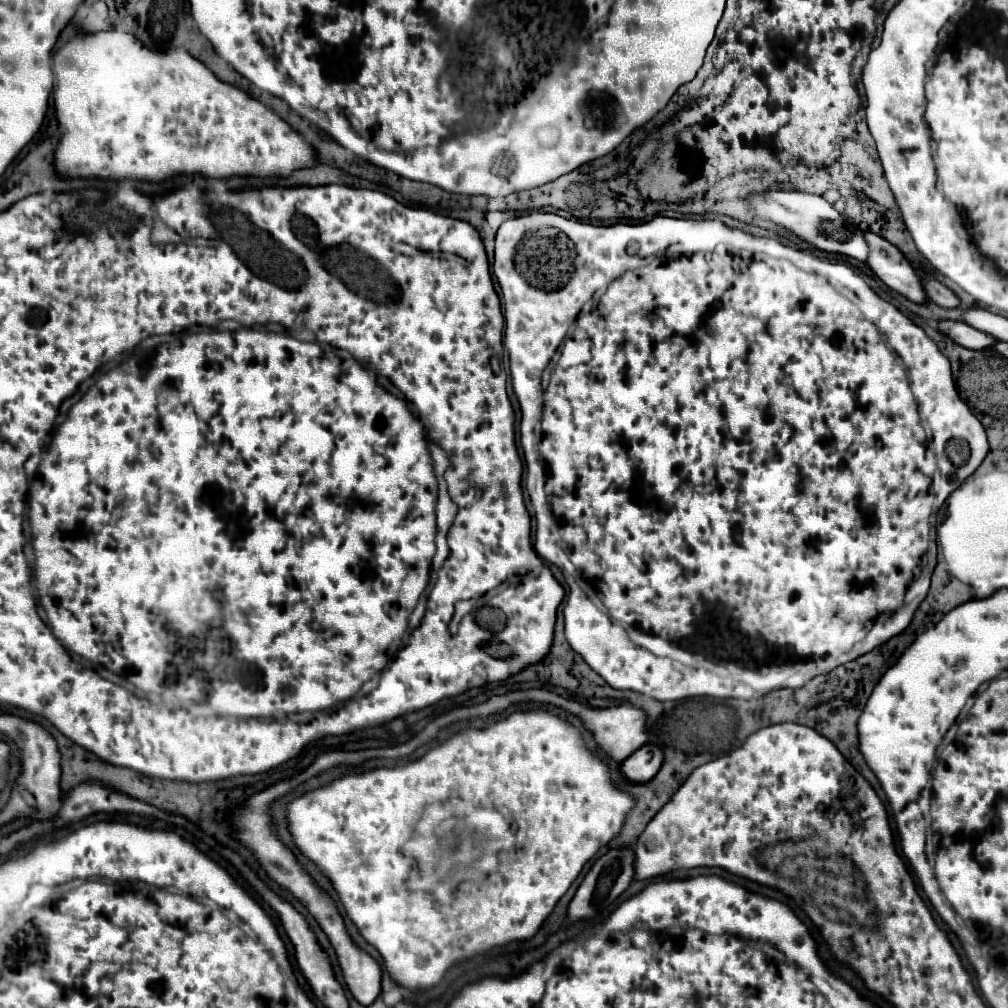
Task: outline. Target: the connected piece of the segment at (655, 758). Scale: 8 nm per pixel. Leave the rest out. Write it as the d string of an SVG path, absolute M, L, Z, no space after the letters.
M647 743L641 749L637 749L629 759L623 761L621 771L629 781L645 783L659 771L661 763L663 763L663 749L655 743Z

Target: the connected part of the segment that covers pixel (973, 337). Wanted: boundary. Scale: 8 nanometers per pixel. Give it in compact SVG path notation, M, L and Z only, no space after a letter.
M943 321L939 323L939 329L947 333L955 343L967 347L967 349L989 349L997 339L993 335L985 335L983 331L977 331L969 327L967 323L953 323L953 321Z

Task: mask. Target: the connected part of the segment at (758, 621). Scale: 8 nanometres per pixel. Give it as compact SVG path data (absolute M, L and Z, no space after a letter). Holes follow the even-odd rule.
M531 213L531 215L521 215L521 217L515 217L515 219L507 219L507 221L505 221L505 223L503 223L503 225L501 225L501 227L499 227L499 231L497 231L497 237L495 237L495 248L494 248L494 253L495 253L495 255L494 255L494 259L495 259L495 261L493 261L493 275L494 275L494 276L495 276L495 278L496 278L496 279L497 279L497 281L499 281L499 287L500 287L500 288L501 288L501 295L502 295L502 301L503 301L503 303L505 303L505 341L503 341L503 345L505 345L505 349L507 349L507 351L509 351L509 361L511 361L511 383L513 383L513 391L515 391L515 397L517 397L517 401L519 401L519 409L521 409L521 447L523 447L523 455L525 455L525 463L527 463L527 491L529 491L529 497L531 497L531 503L533 503L533 509L534 509L534 511L535 511L535 521L537 521L537 531L535 531L535 541L534 541L534 548L535 548L535 551L537 551L537 555L539 555L539 557L541 557L541 559L545 559L545 561L546 561L546 562L547 562L547 563L549 563L549 564L553 564L553 565L556 565L556 566L557 566L557 567L558 567L558 568L559 568L559 569L560 569L560 570L561 570L561 572L562 572L562 574L563 574L563 576L564 576L564 581L565 581L565 583L566 583L566 585L567 585L567 587L568 587L568 588L569 588L569 597L567 597L567 603L565 603L565 609L563 609L563 613L565 613L565 637L567 637L567 641L569 641L569 645L571 645L571 647L573 647L573 649L575 649L575 651L577 651L577 653L579 653L579 655L581 655L581 657L583 657L583 659L585 659L585 663L587 663L587 665L589 665L589 667L591 667L591 669L593 669L593 671L595 671L595 673L599 673L599 675L601 675L601 677L603 677L603 679L605 679L605 681L607 681L607 683L609 683L609 685L611 685L611 687L613 687L613 689L629 689L629 691L637 691L637 693L643 693L643 695L649 695L649 697L653 697L653 699L657 699L657 701L673 701L673 699L685 699L685 697L701 697L701 696L709 696L709 697L713 697L713 698L715 698L715 699L720 699L720 700L724 700L724 699L725 699L725 700L726 700L726 699L729 699L729 698L733 698L733 699L734 699L734 698L742 698L742 700L749 700L749 698L761 698L761 697L763 697L763 696L764 696L764 695L766 695L766 694L767 694L767 693L769 693L769 692L771 692L771 691L773 691L773 690L778 690L778 689L779 689L779 673L781 673L781 677L783 677L783 675L789 675L789 671L785 671L785 669L791 669L791 671L793 671L793 665L791 665L791 664L784 664L784 665L783 665L783 664L782 664L782 665L773 665L773 663L781 663L781 659L783 659L783 661L785 661L785 663L791 663L791 661L793 661L793 663L797 663L797 661L801 661L801 657L805 657L805 659L808 659L808 660L803 660L803 661L811 661L811 663L813 663L813 669L811 669L811 673L809 673L809 675L805 675L805 679L809 679L809 677L813 677L813 678L814 678L814 677L816 677L816 676L818 676L818 675L824 675L824 674L827 674L827 673L829 673L829 672L830 672L830 671L832 671L832 670L833 670L833 669L834 669L834 668L835 668L835 667L838 667L838 666L840 666L840 665L843 665L843 664L844 664L844 663L847 663L847 661L853 661L853 659L857 659L857 657L861 657L861 655L865 655L865 653L869 653L869 651L871 651L871 649L875 649L875 647L877 647L877 645L883 645L883 643L885 643L885 641L889 641L889 639L891 639L891 637L895 637L895 635L899 635L899 633L901 633L901 631L905 631L905 627L907 627L907 625L909 625L909 623L911 623L911 619L913 619L913 615L915 615L915 611L917 611L917 607L919 607L919 605L921 605L921 601L923 601L923 599L925 599L925 597L927 597L927 591L929 591L929 583L931 583L931 575L933 575L933 569L935 569L935 565L937 565L937 544L936 544L936 538L937 538L937 523L934 523L934 522L937 522L937 512L938 512L938 510L939 510L939 507L941 507L941 506L942 506L942 505L943 505L943 501L945 501L945 499L947 499L947 497L949 497L949 495L951 495L951 493L953 493L953 491L955 491L955 489L957 489L957 487L959 487L959 485L961 485L961 483L963 483L963 481L965 481L965 479L967 479L967 477L969 477L969 475L973 475L973 473L975 473L975 469L977 469L977 467L979 467L979 465L981 465L981 461L983 461L983 459L985 459L985 455L987 455L987 451L989 451L989 443L987 443L987 433L985 433L985 427L983 427L983 425L981 425L981 421L979 421L979 419L977 419L977 417L975 417L975 415L973 415L973 413L971 413L971 409L969 409L969 407L967 407L967 405L965 405L965 403L963 403L963 401L961 401L961 399L959 399L959 395L957 395L957 389L955 389L955 383L953 383L953 375L951 375L951 365L949 365L949 359L947 359L947 357L945 357L945 355L943 355L943 353L941 353L941 351L939 351L939 347L937 347L937 345L935 345L935 341L931 341L931 339L929 339L929 337L927 337L927 335L925 335L925 331L923 331L923 329L921 329L921 327L917 327L917 325L915 325L915 323L913 323L913 321L911 321L911 319L909 319L909 317L907 317L907 315L903 315L903 313L901 313L901 311L899 311L899 309L895 309L895 307L893 307L893 305L891 305L891 303L887 303L887 301L883 301L883 299L881 299L881 297L877 297L877 295L875 295L875 293L873 293L873 289L871 289L871 287L869 287L869 285L867 285L867 283L865 283L865 281L863 281L863 279L861 279L861 277L859 277L859 275L857 275L857 273L855 273L855 272L854 272L854 271L853 271L853 269L851 269L851 268L850 268L850 267L848 267L848 266L847 266L847 265L845 265L845 264L847 264L847 263L843 263L843 262L835 262L835 263L833 263L833 262L831 262L831 261L829 261L829 260L826 260L826 259L822 259L822 258L819 258L819 257L817 257L817 256L815 256L815 255L814 255L814 254L812 254L812 253L811 253L811 252L809 252L809 251L805 251L805 253L804 253L804 251L803 251L803 250L801 250L801 249L796 249L796 248L793 248L793 247L789 247L789 246L785 246L785 245L782 245L782 244L781 244L781 243L780 243L780 242L779 242L779 241L778 241L778 240L775 240L775 239L769 239L769 238L763 238L763 237L753 237L753 235L749 235L749 233L745 233L745 231L741 231L741 229L733 229L733 227L728 227L728 226L727 226L727 225L725 225L725 224L724 224L724 223L723 223L723 221L719 221L719 219L669 219L669 217L655 217L655 219L651 219L651 221L647 221L647 222L643 222L643 223L639 223L639 224L636 224L636 225L634 225L634 224L626 224L626 223L624 223L624 222L619 222L619 223L616 223L616 224L614 224L614 225L610 225L610 226L603 226L603 225L593 225L593 224L591 224L591 223L584 223L584 222L583 222L583 223L579 223L579 220L576 220L576 219L575 219L575 220L573 220L573 219L566 219L566 218L565 218L565 217L561 217L561 215L555 215L555 213ZM777 247L781 247L781 249L787 249L787 257L783 257L783 255L777 255L777 253L775 253L775 249L777 249ZM799 259L805 259L805 263L803 263L803 265L801 265L801 269L799 269L799 267L797 267L797 263L799 263ZM600 291L602 291L602 293L603 293L603 295L601 295L601 299L599 299L599 301L597 301L597 303L595 303L595 305L593 305L593 309L591 309L591 313L587 313L587 315L581 315L581 316L583 316L583 317L581 317L581 316L579 316L579 317L578 317L578 318L577 318L577 320L575 320L575 315L579 315L579 311L581 311L581 307L583 307L583 305L585 305L585 303L587 303L587 301L589 301L589 299L591 299L591 297L593 297L593 293L596 293L596 292L600 292ZM549 367L553 367L553 369L551 369L551 381L549 381L549 385L547 385L547 389L545 389L545 391L544 391L544 390L543 390L543 387L545 387L545 386L544 386L544 385L545 385L545 383L547 383L547 382L546 382L546 380L547 380L547 379L546 379L546 377L547 377L547 375L548 375L548 374L547 374L547 373L546 373L546 371L548 371L548 370L547 370L547 369L550 369L550 368L549 368ZM583 497L589 497L589 499L587 499L587 503L589 503L589 507L591 507L591 509L593 509L593 511L591 511L591 513L587 513L587 511L589 511L589 509L585 509L585 507L583 507ZM705 599L707 599L707 603L708 603L708 601L717 601L717 603L719 603L719 605L721 605L721 609L723 609L723 611L725 611L725 613L729 613L729 615L731 615L731 617L733 617L733 619L734 619L734 620L735 620L735 621L737 621L737 623L739 623L739 627L741 627L741 631L743 631L743 633L747 633L747 635L761 635L761 637L763 637L763 639L757 639L757 637L749 637L749 639L745 639L745 635L743 635L743 633L741 633L741 635L737 635L737 631L739 631L739 627L737 627L737 623L733 623L733 621L731 621L731 619L729 619L729 615L721 615L721 611L717 611L717 607L709 607L709 611L703 611L703 615L697 615L697 619L695 619L695 611L699 611L699 607L701 607L701 605L703 605L703 601L705 601ZM765 641L769 641L769 643L777 643L777 645L779 645L779 647L791 647L791 649L793 649L793 657L791 657L791 655L789 655L789 653L787 653L787 651L785 651L785 653L781 653L781 657L779 657L779 659L777 659L777 657L773 657L773 647L769 647L769 643L765 643Z

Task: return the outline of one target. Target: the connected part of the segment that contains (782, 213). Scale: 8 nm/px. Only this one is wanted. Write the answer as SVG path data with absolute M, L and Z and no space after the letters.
M771 191L767 195L753 195L747 199L749 207L757 217L771 219L773 223L793 231L807 243L831 251L831 253L841 253L859 261L867 261L869 255L869 245L865 243L865 231L859 229L851 219L843 217L843 213L835 211L823 197L819 195L809 195L801 191Z

